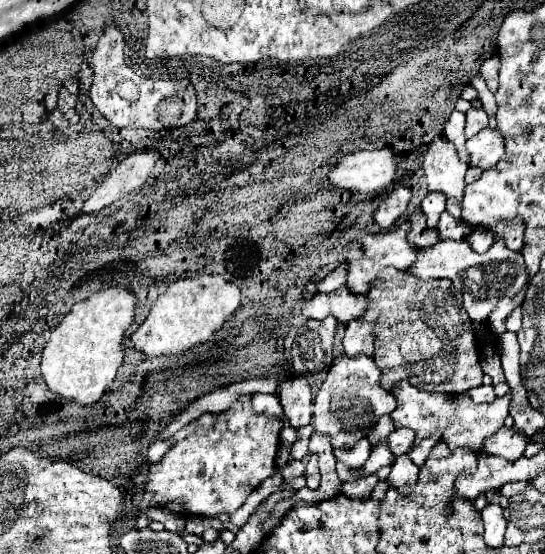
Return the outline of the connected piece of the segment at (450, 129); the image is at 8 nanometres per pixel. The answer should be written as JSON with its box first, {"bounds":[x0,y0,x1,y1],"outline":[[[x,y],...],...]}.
{"bounds":[445,111,469,163],"outline":[[[453,111],[451,117],[447,119],[445,123],[445,137],[455,145],[457,149],[457,155],[463,163],[469,163],[469,153],[465,149],[465,133],[463,133],[463,127],[465,127],[465,115],[459,113],[459,111]]]}

